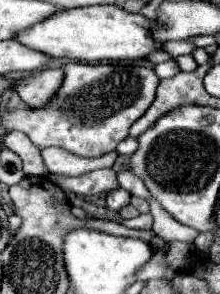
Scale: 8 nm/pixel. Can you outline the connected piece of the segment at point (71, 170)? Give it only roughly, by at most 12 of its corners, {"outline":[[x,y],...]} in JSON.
{"outline":[[58,147],[42,149],[49,173],[82,176],[112,168],[118,156],[80,158]]}

